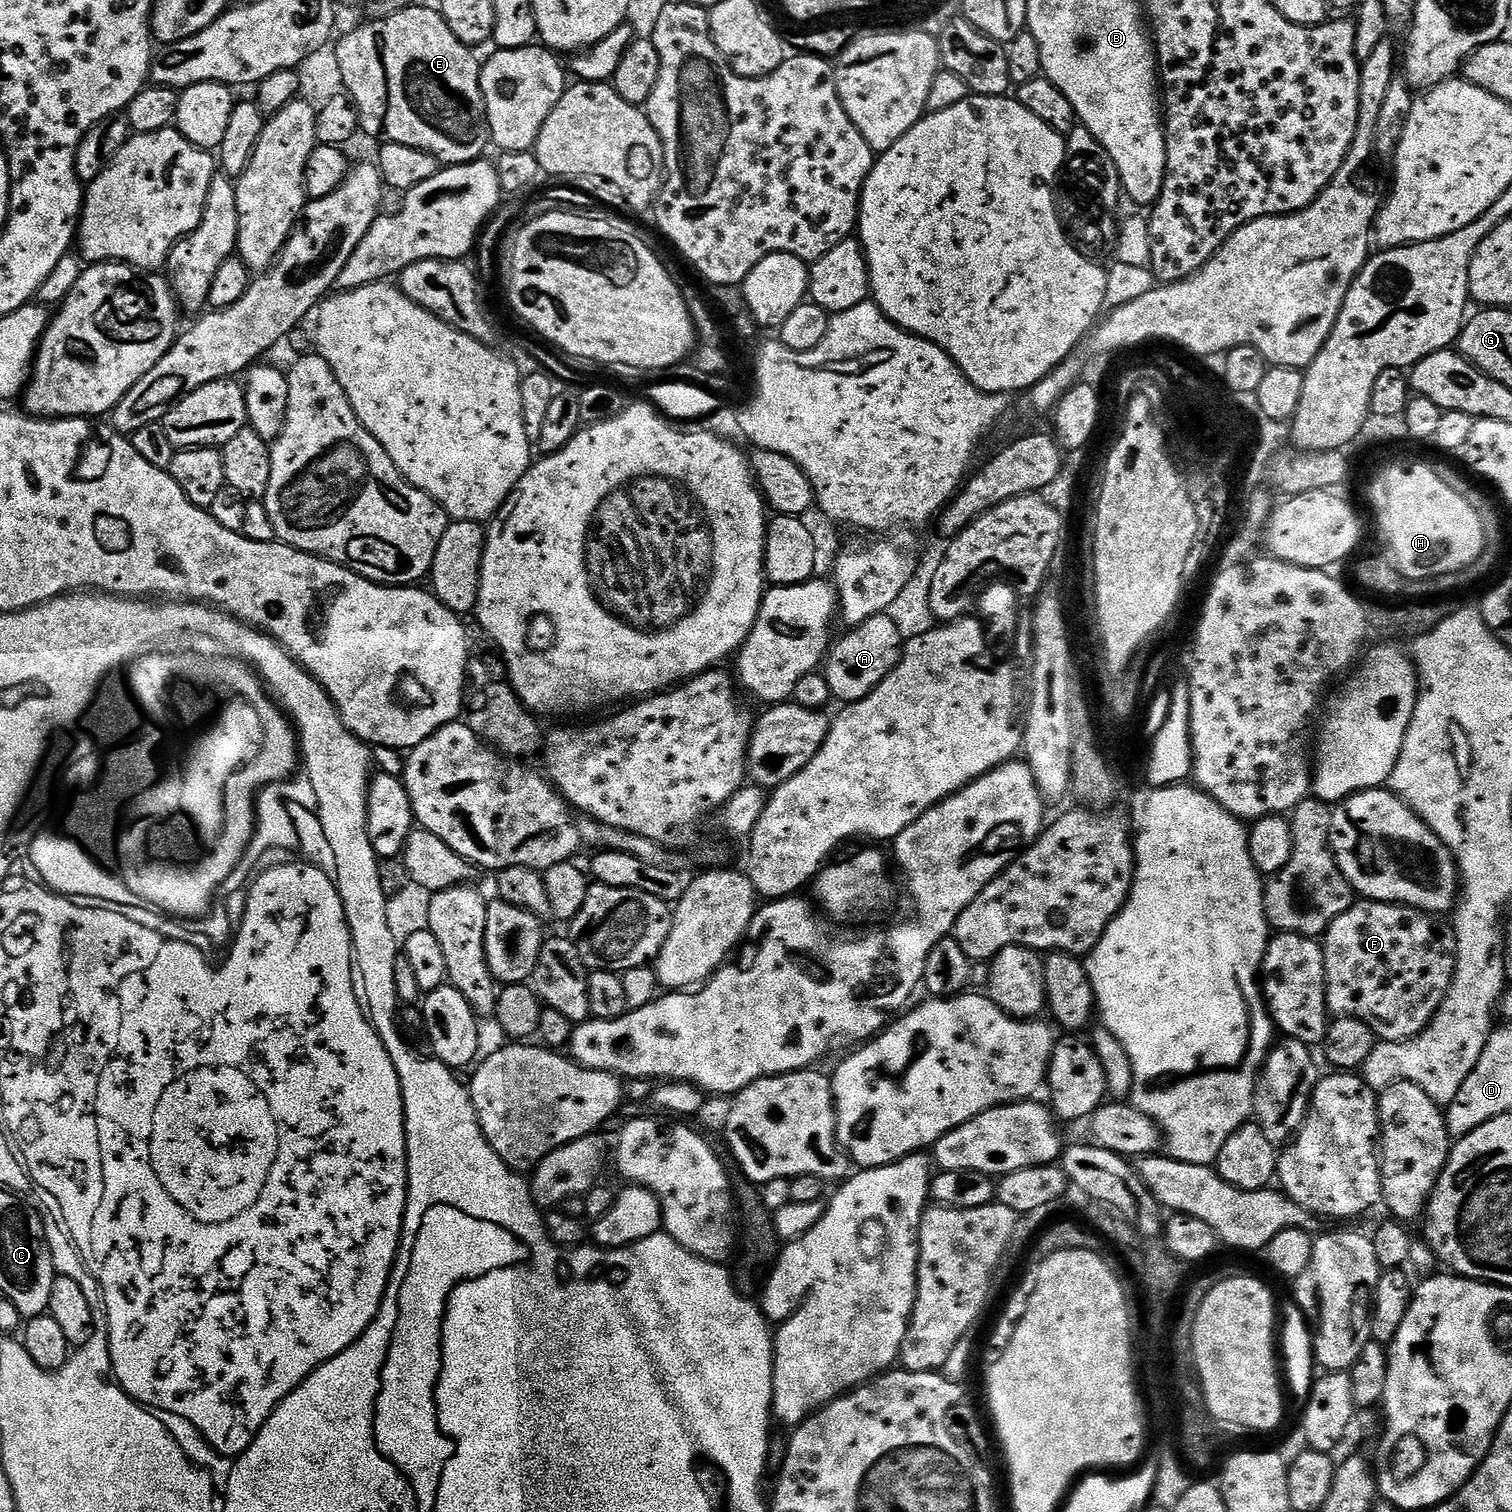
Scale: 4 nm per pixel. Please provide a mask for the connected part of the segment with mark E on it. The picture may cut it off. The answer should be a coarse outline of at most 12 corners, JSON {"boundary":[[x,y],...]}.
{"boundary":[[435,7],[365,21],[336,46],[370,110],[383,45],[394,144],[441,165],[490,148],[481,61]]}

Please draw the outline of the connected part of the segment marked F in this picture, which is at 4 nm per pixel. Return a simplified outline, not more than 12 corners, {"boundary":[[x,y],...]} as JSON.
{"boundary":[[1364,898],[1322,937],[1328,1011],[1428,1029],[1456,973],[1440,914]]}

